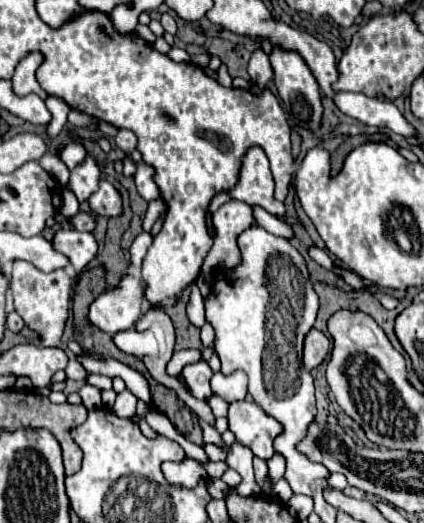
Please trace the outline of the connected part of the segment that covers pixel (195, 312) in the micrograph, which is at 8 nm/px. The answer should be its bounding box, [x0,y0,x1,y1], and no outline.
[187,282,205,328]

